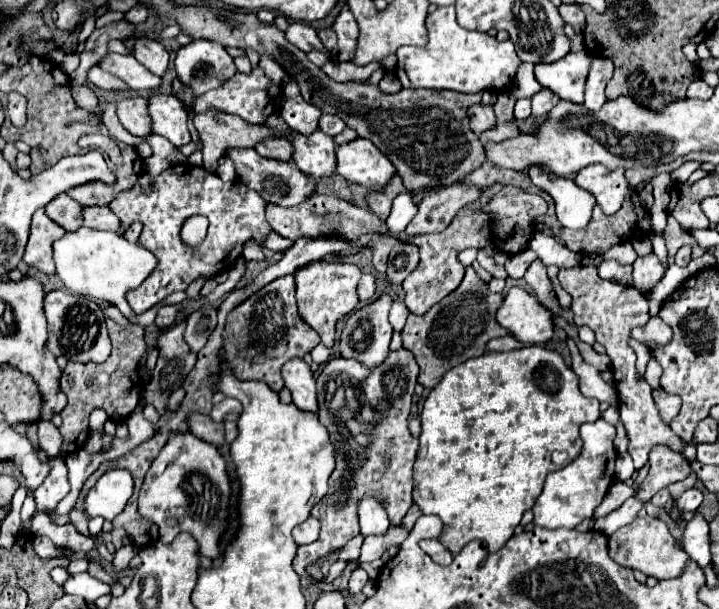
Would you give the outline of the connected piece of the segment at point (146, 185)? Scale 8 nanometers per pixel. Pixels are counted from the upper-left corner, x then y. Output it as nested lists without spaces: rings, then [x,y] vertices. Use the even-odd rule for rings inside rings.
[[[191,164],[171,166],[159,176],[143,172],[131,190],[119,192],[109,202],[109,208],[125,228],[133,222],[143,224],[139,242],[159,260],[157,268],[145,278],[145,282],[127,292],[127,302],[137,314],[143,314],[165,296],[185,290],[201,276],[213,278],[227,270],[241,256],[243,244],[249,238],[263,242],[263,238],[271,232],[271,226],[265,220],[265,200],[255,190],[249,190],[237,180],[223,182],[215,172],[207,172],[203,166]],[[193,214],[203,214],[209,218],[209,232],[201,246],[187,248],[179,238],[179,230],[185,218]]]

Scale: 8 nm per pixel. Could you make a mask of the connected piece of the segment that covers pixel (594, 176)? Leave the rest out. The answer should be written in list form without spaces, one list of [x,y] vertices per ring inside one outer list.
[[[599,164],[581,168],[575,174],[575,184],[591,192],[605,214],[615,214],[621,208],[629,186],[623,176],[623,168],[621,170],[617,168],[615,172],[611,172]]]

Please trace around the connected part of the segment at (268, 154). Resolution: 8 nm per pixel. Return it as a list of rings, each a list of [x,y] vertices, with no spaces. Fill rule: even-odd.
[[[267,136],[265,140],[261,140],[255,150],[265,156],[265,158],[273,158],[273,160],[289,160],[291,158],[291,142],[287,138],[279,138],[279,136]]]

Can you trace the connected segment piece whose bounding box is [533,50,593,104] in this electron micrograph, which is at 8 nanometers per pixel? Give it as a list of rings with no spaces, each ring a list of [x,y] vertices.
[[[587,50],[569,52],[557,62],[535,64],[535,78],[543,88],[549,88],[559,98],[571,100],[575,104],[583,102],[583,84],[587,80],[587,68],[591,64],[591,54]]]

